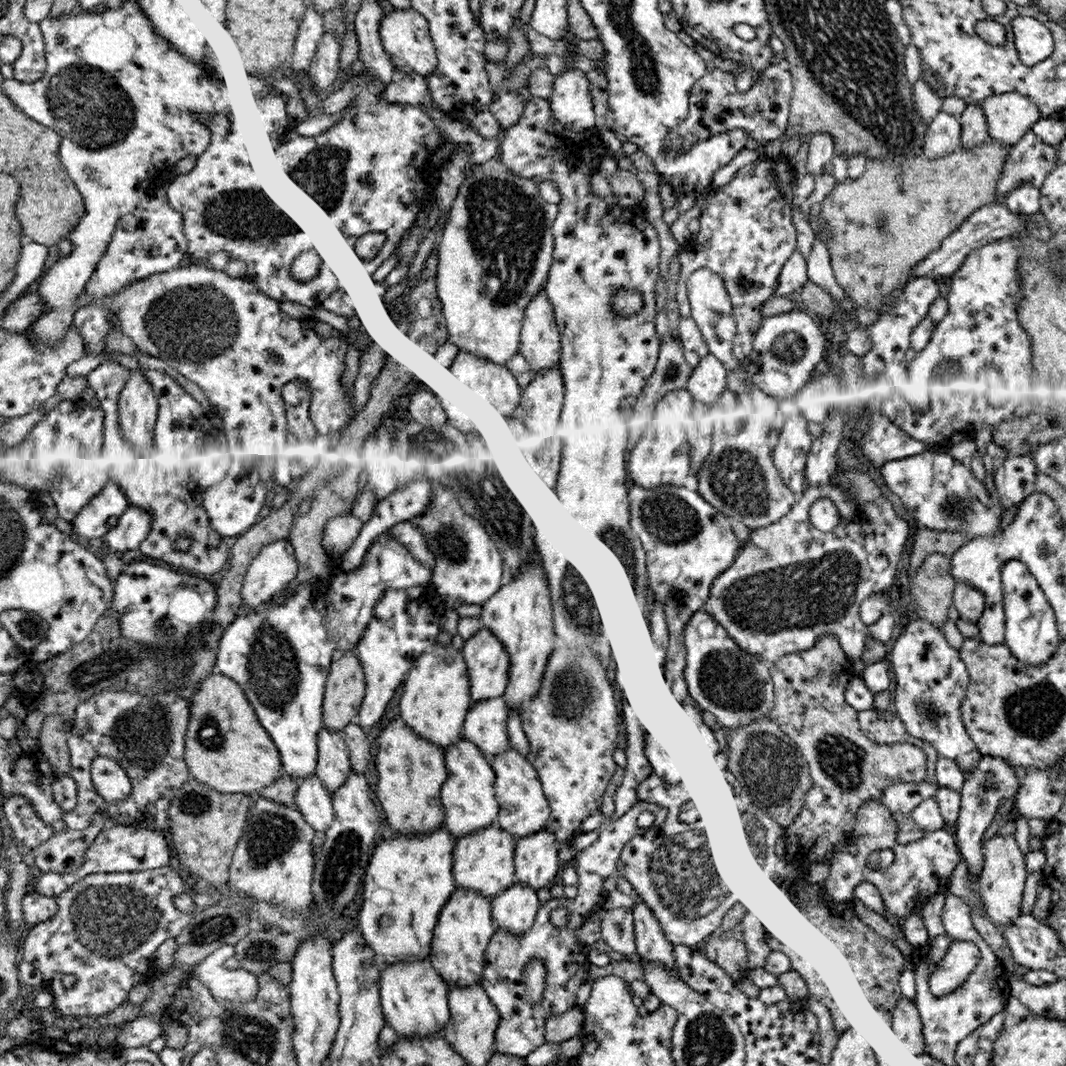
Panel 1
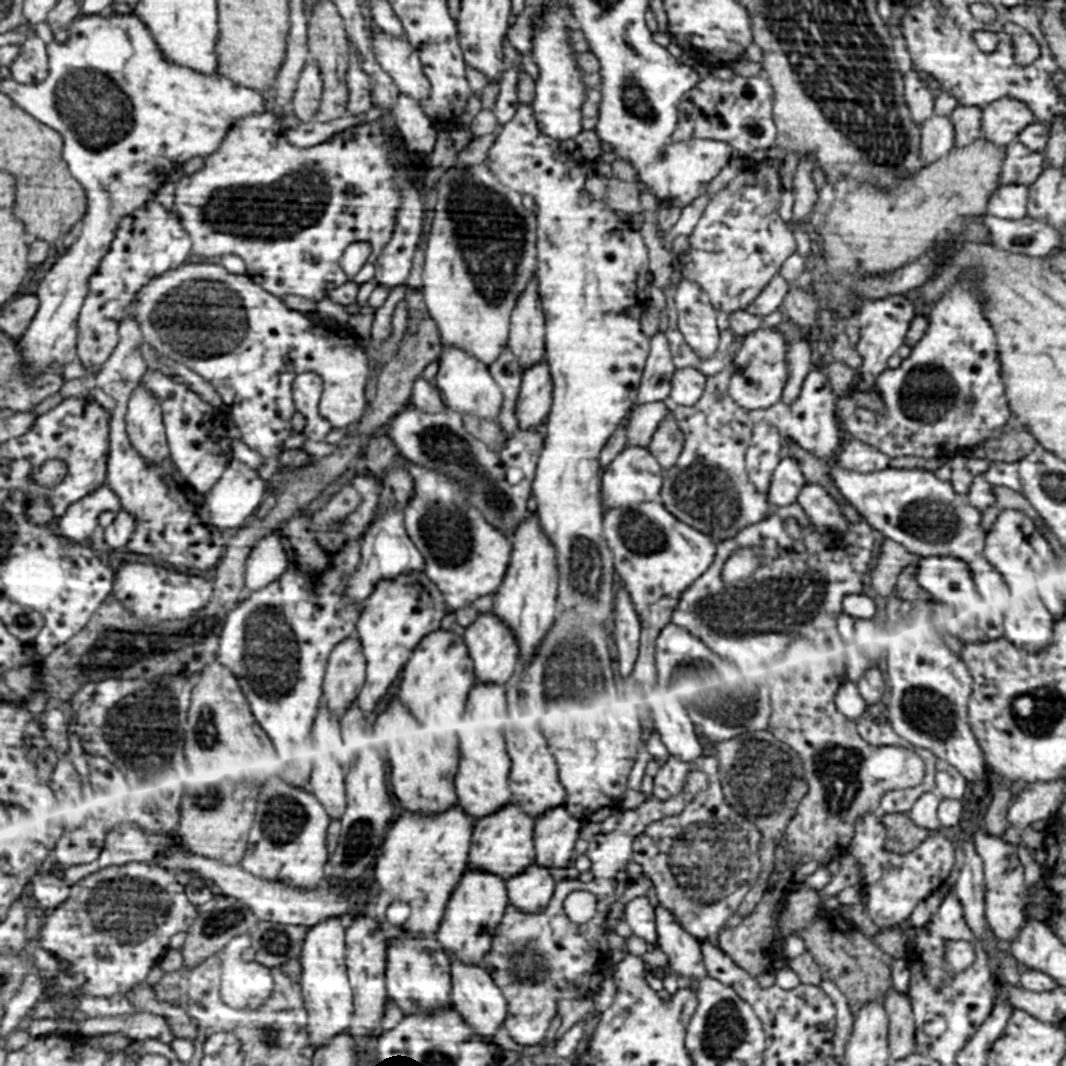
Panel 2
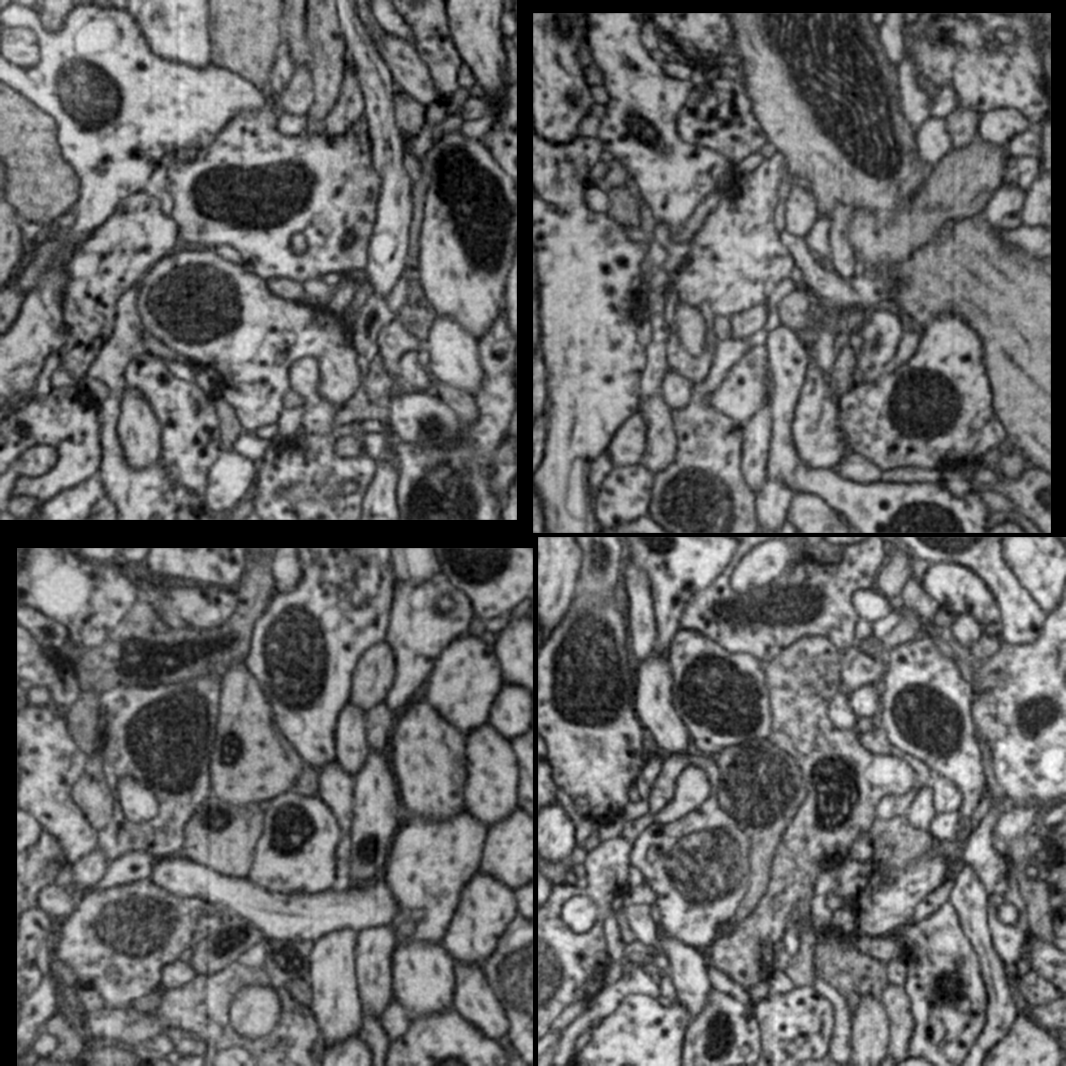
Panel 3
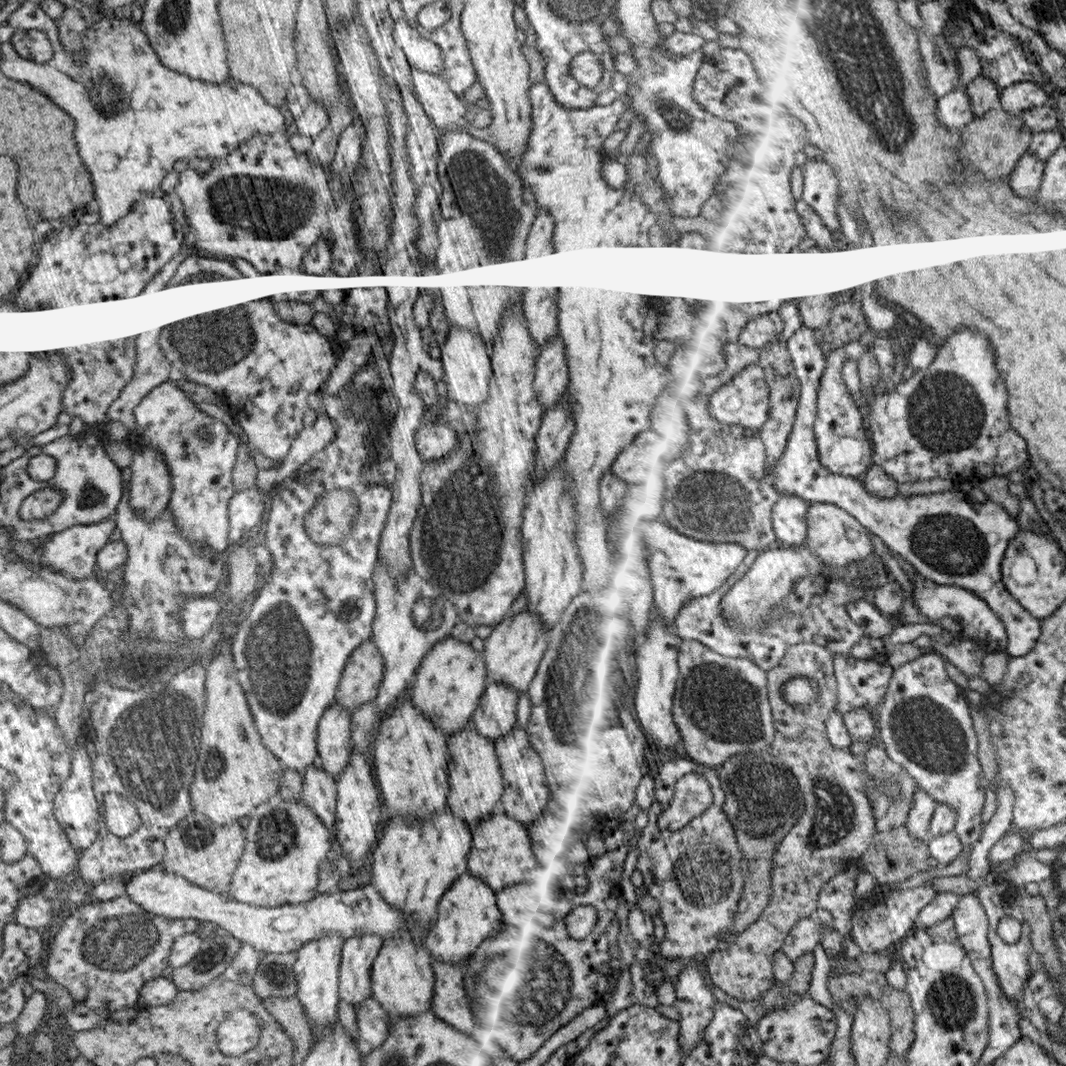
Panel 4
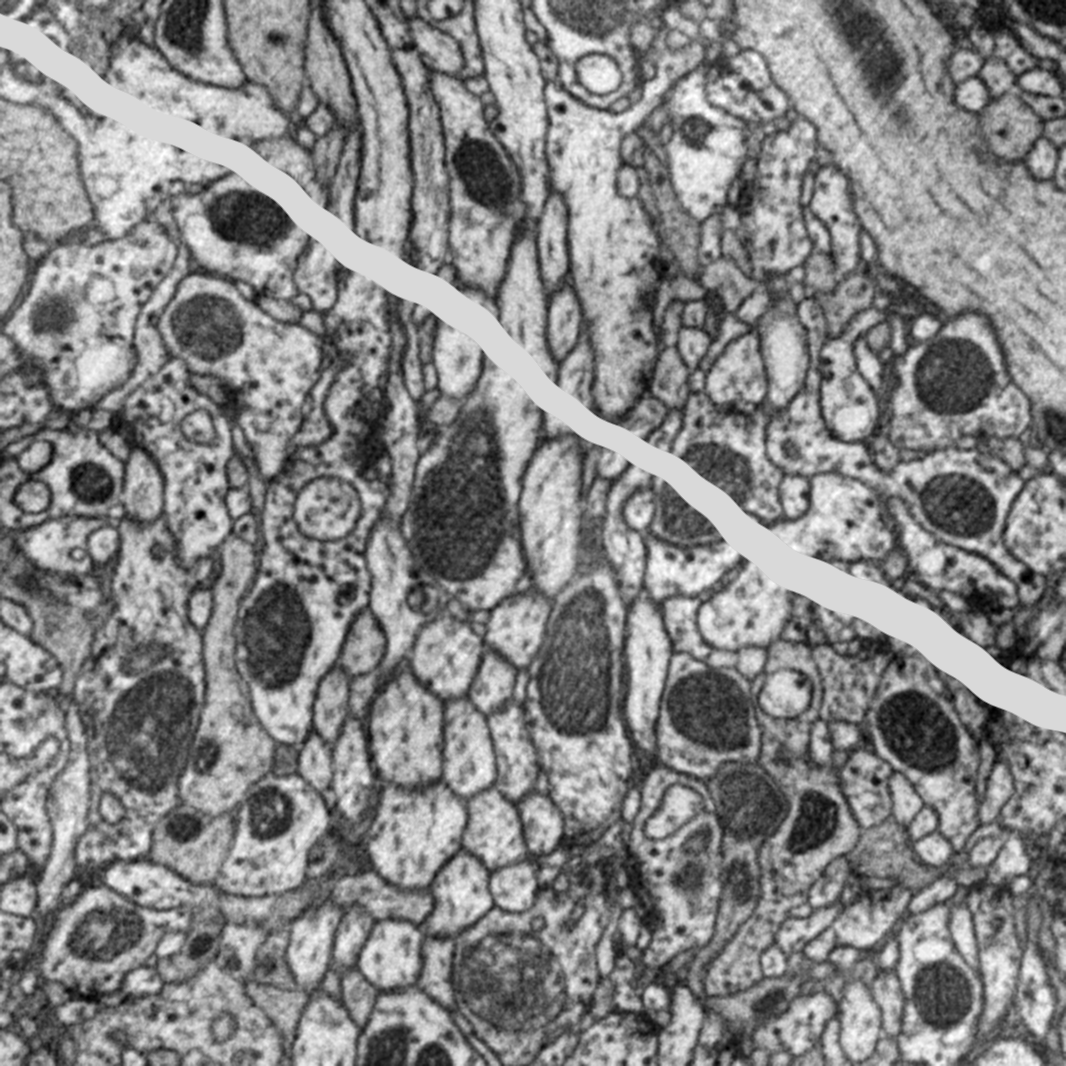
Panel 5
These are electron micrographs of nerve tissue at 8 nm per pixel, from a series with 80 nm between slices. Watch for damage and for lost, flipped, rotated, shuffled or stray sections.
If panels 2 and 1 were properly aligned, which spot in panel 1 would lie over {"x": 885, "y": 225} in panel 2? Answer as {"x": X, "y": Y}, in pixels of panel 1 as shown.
{"x": 900, "y": 214}

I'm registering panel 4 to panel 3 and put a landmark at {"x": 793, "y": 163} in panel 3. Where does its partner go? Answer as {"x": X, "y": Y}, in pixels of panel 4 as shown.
{"x": 808, "y": 131}

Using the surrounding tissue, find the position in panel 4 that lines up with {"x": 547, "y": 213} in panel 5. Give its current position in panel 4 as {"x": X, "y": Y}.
{"x": 537, "y": 215}

